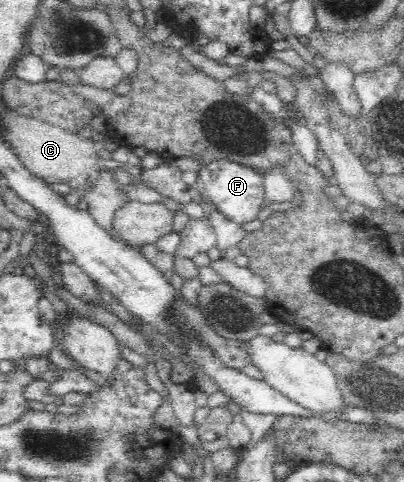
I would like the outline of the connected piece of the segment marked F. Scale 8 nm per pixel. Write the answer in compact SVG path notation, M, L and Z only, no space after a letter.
M214 160L202 166L198 171L196 189L202 199L224 214L236 224L246 224L258 219L259 212L266 205L262 174L256 169L228 160Z

